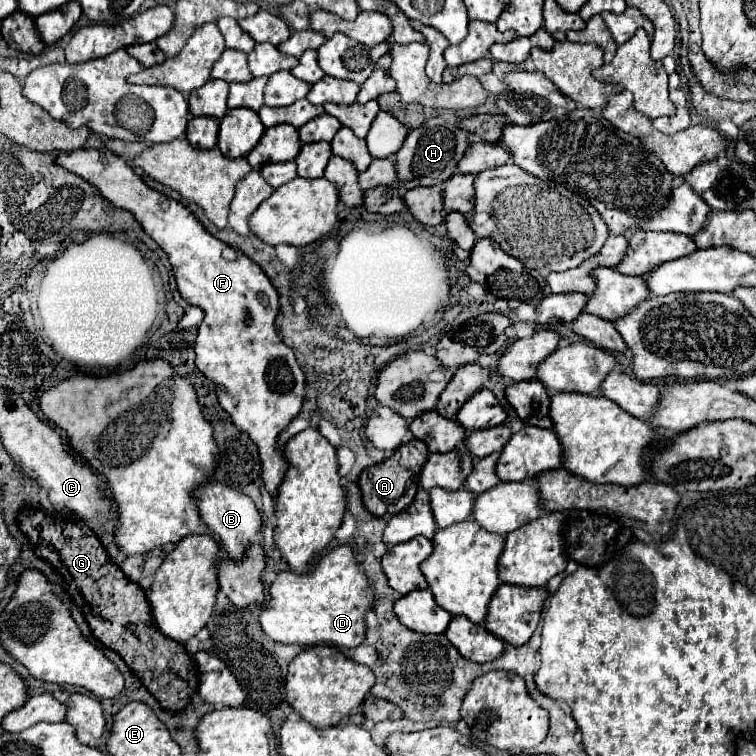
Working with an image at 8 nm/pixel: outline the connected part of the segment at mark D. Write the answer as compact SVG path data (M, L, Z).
M349 545L335 547L307 573L279 573L271 585L271 601L259 615L263 631L279 643L359 647L367 631L365 615L375 605L373 587L363 573Z

